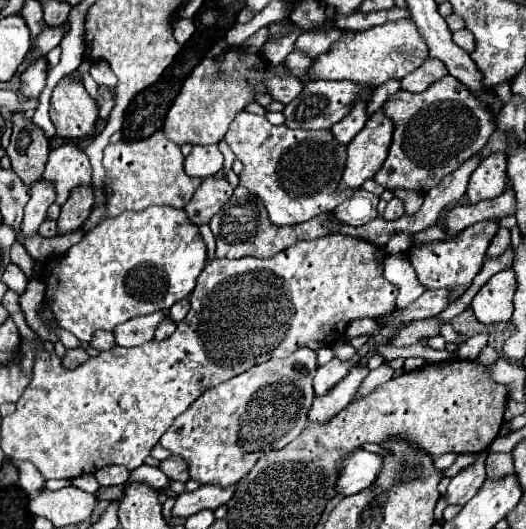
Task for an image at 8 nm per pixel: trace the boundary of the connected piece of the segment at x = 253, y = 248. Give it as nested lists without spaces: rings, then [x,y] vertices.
[[[237,186],[233,196],[225,202],[225,206],[221,208],[221,212],[217,212],[217,216],[213,216],[213,220],[209,222],[215,240],[217,240],[217,258],[243,258],[243,256],[255,256],[255,258],[271,258],[279,252],[283,252],[289,246],[295,246],[301,240],[315,240],[321,238],[325,234],[329,234],[329,230],[325,228],[325,218],[329,218],[333,214],[321,214],[313,220],[309,220],[309,224],[295,224],[295,226],[275,226],[269,216],[265,206],[261,204],[261,200],[257,200],[257,196],[249,194],[245,188]]]

